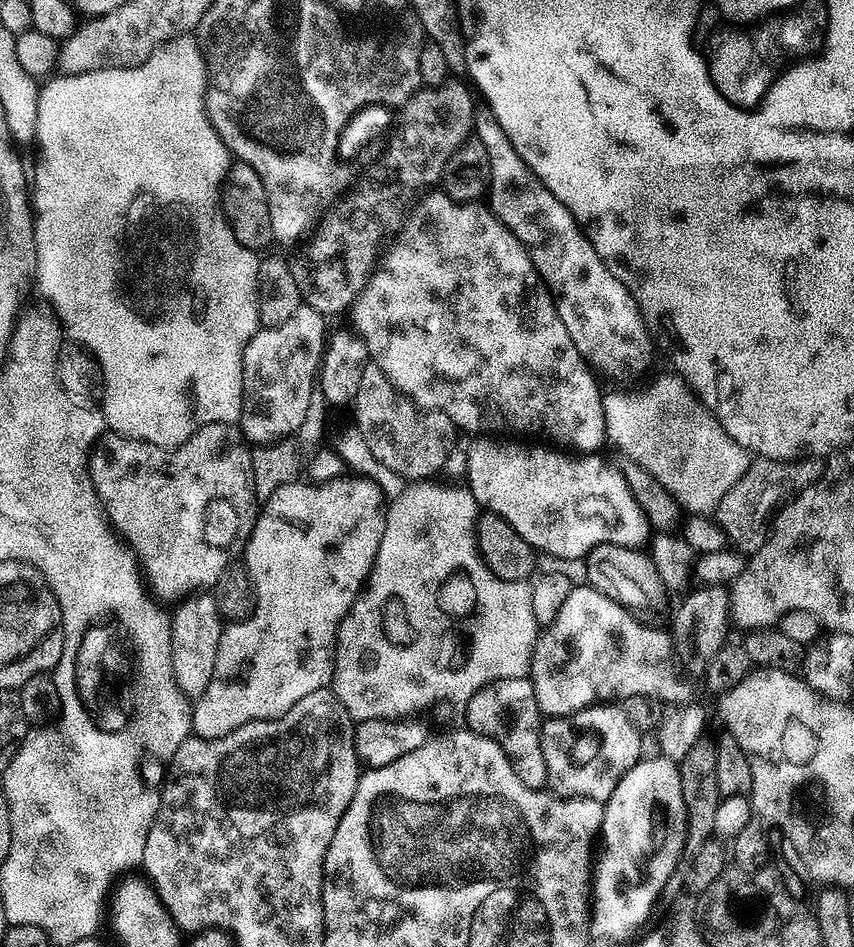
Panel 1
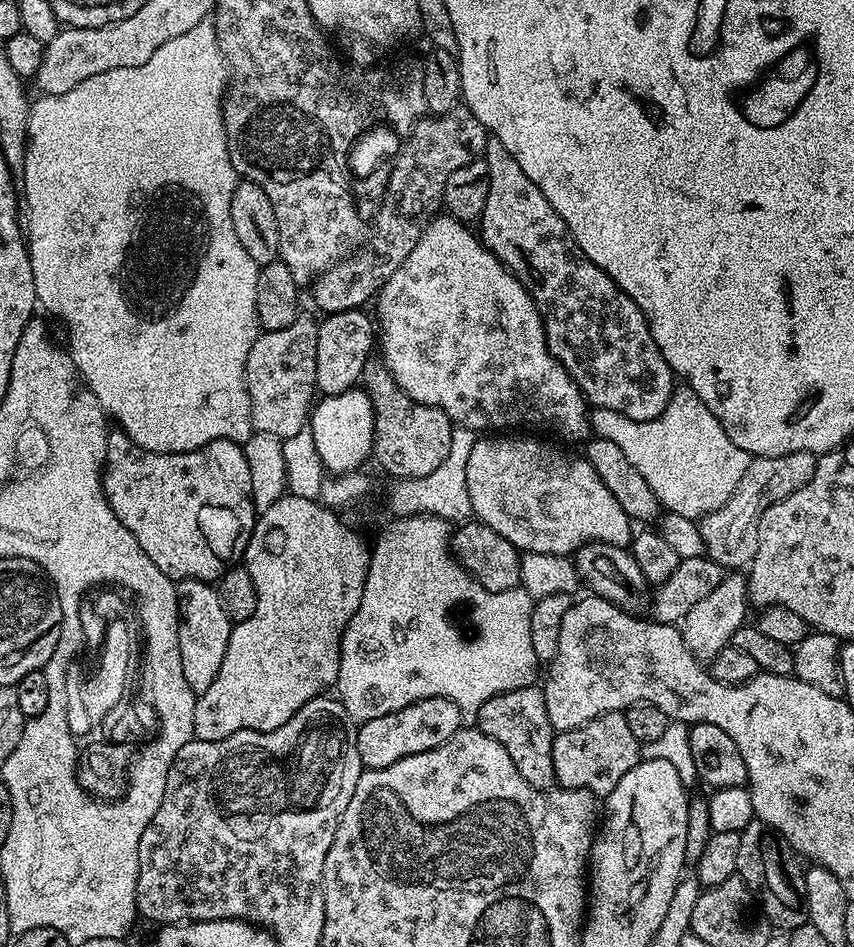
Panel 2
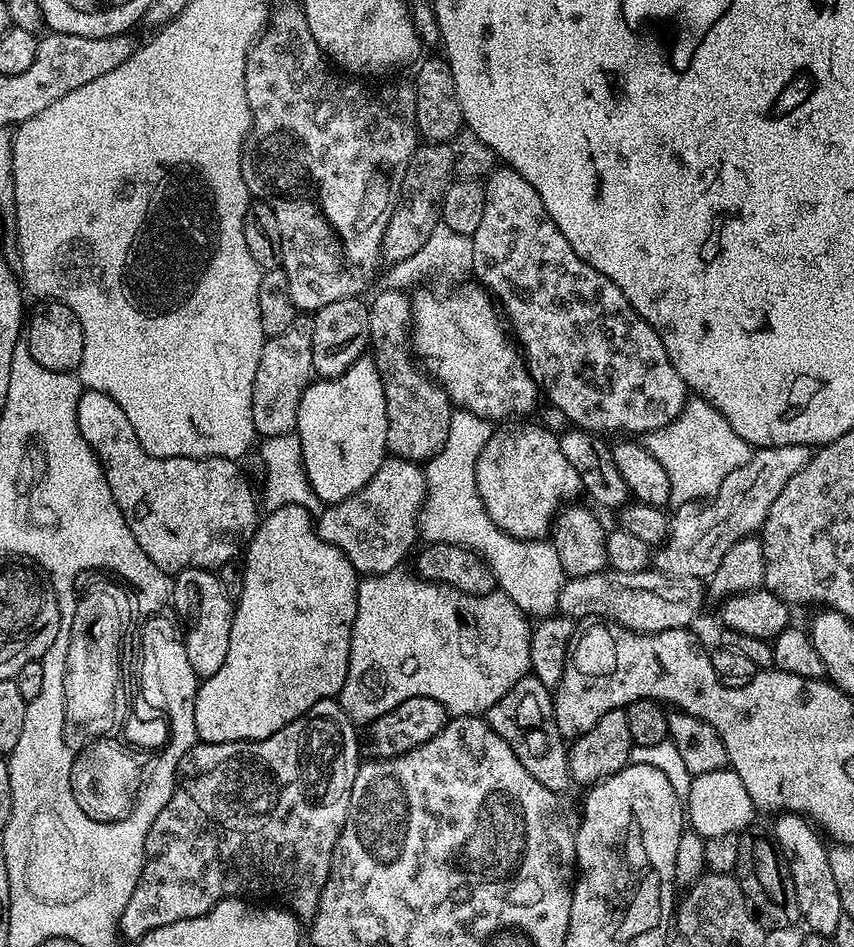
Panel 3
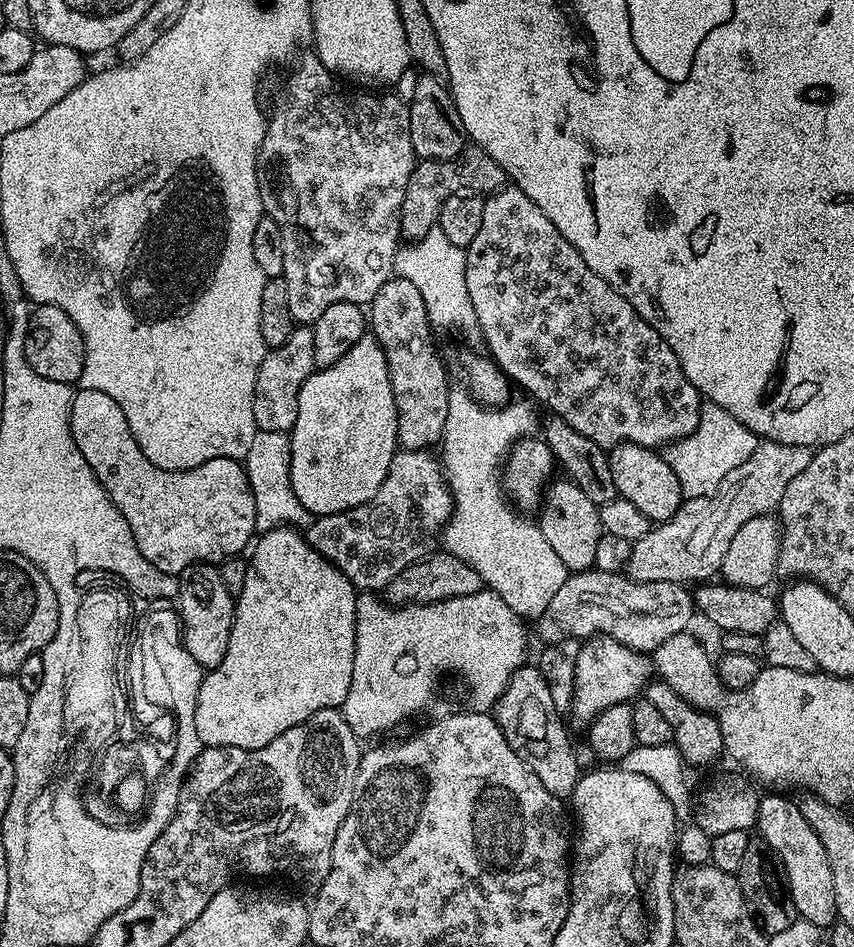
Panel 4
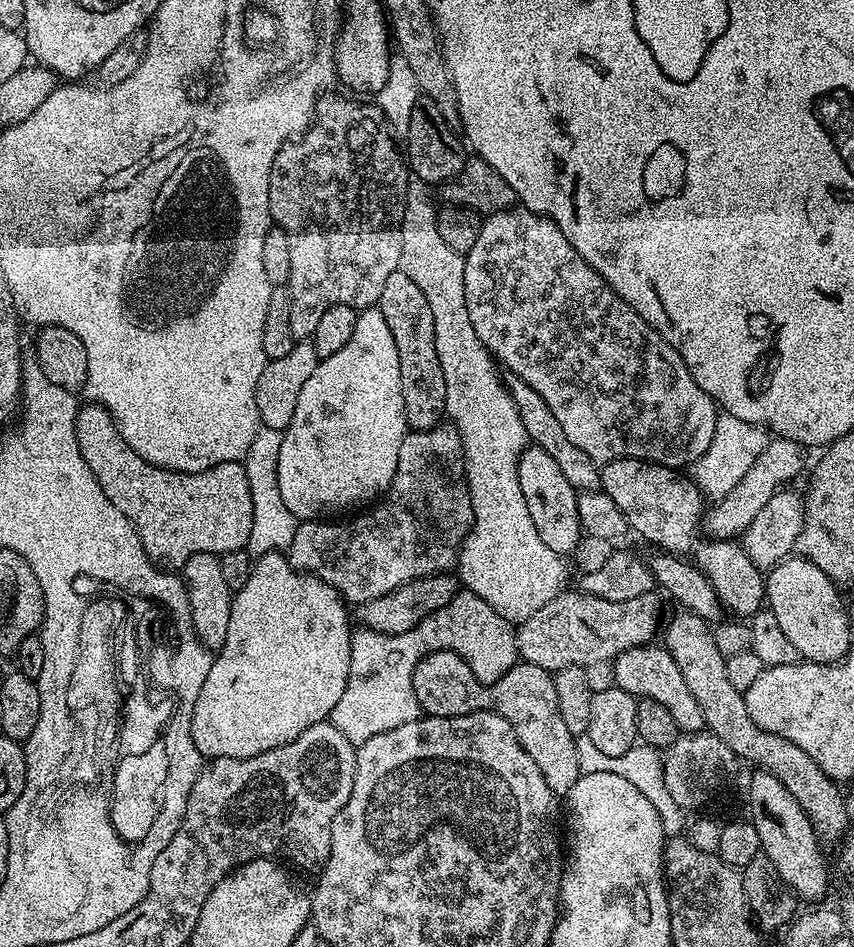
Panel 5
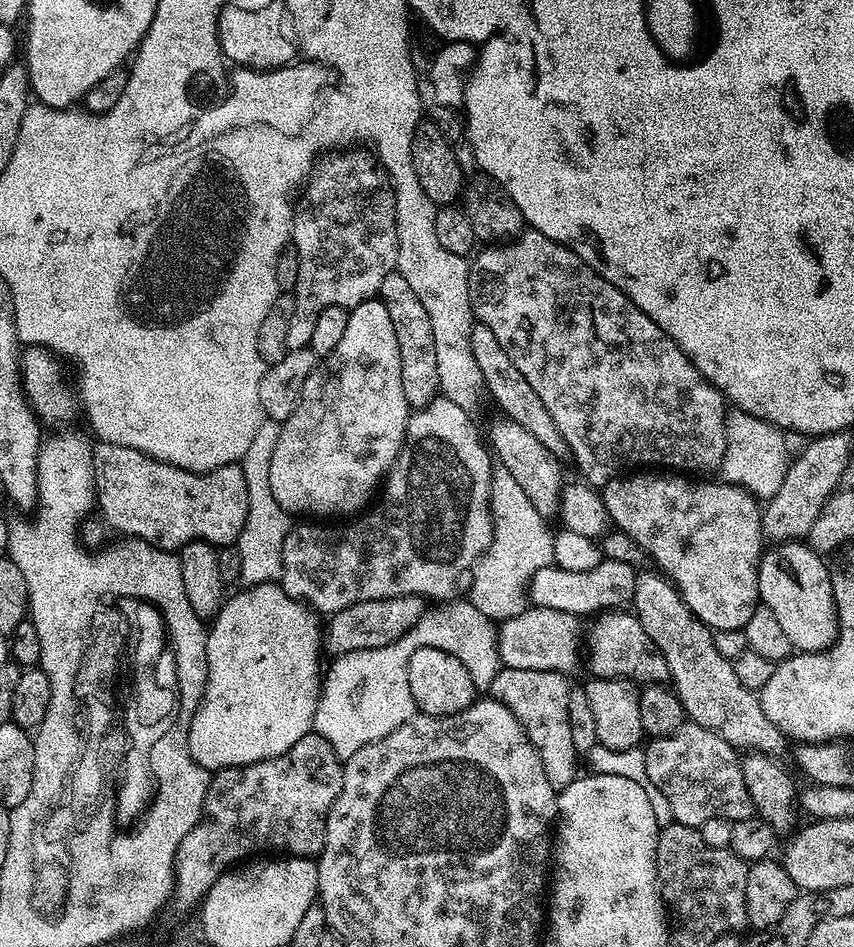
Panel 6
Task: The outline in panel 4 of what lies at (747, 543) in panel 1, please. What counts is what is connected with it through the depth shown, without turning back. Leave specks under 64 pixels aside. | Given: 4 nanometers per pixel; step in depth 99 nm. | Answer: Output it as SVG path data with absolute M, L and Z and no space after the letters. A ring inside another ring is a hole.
M766 440L757 443L754 454L742 462L742 466L734 466L726 478L716 487L711 496L694 496L685 499L680 508L669 520L657 523L649 527L648 533L643 538L635 541L632 546L632 553L626 565L626 575L629 580L641 584L642 582L674 582L685 586L695 585L697 582L708 582L719 573L722 566L722 558L726 554L734 534L750 518L767 516L775 513L782 502L782 494L786 494L786 486L810 466L810 458L813 449L806 446L794 446L793 444L779 444L773 440Z

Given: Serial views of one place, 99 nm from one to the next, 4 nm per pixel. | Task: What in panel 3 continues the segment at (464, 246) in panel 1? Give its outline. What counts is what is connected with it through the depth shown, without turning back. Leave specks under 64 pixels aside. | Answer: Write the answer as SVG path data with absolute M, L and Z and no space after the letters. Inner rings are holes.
M472 284L441 300L432 292L411 297L410 343L415 355L433 364L431 375L457 409L489 422L531 417L536 399L542 396L538 381L510 332L508 337L497 301L483 287Z

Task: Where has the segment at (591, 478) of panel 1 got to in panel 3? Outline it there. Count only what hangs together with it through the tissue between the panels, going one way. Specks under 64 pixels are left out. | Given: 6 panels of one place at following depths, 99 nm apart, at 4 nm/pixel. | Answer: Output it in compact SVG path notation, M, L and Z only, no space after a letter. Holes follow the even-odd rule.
M508 422L493 431L476 463L476 489L490 518L506 535L543 541L558 513L582 489L578 470L562 454L557 433L528 423L532 422Z

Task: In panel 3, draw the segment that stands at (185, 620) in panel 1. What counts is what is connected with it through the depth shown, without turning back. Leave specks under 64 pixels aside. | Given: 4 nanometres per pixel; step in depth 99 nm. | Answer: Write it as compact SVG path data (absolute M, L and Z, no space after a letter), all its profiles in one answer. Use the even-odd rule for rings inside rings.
M187 568L174 576L174 604L188 615L188 633L182 639L186 646L186 658L201 681L210 679L222 662L226 662L226 650L230 650L230 626L234 615L233 601L228 599L219 575L207 568Z

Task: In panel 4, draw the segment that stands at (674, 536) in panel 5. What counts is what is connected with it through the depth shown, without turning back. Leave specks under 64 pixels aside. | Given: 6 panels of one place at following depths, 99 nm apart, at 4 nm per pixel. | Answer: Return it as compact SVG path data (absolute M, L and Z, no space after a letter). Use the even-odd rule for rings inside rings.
M625 440L623 444L615 444L607 449L610 462L610 474L614 478L614 486L619 499L634 502L642 514L646 514L649 522L669 520L679 510L685 499L684 491L680 489L678 477L670 470L667 459L657 449L638 446Z

